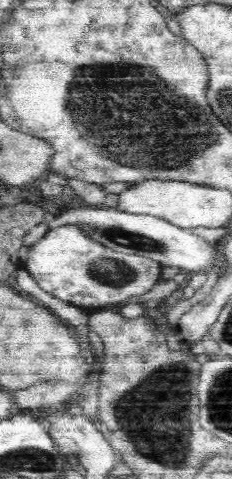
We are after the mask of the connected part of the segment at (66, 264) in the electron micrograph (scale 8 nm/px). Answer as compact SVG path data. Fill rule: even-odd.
M73 226L49 228L42 238L28 247L27 253L22 267L44 293L93 314L115 312L121 303L147 293L161 280L162 265L158 261L139 254L113 251L87 238Z

